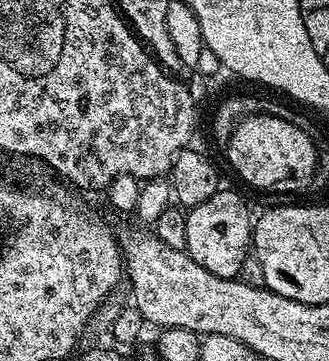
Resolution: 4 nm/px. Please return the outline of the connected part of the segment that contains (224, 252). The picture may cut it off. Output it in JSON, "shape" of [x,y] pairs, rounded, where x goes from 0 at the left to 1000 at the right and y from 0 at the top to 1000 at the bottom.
{"shape":[[[675,521],[626,565],[602,565],[568,584],[565,609],[565,701],[584,712],[626,753],[650,753],[650,765],[678,770],[714,770],[736,742],[736,720],[757,712],[760,684],[766,681],[766,643],[772,634],[769,607],[754,607],[754,571],[693,521]]]}

